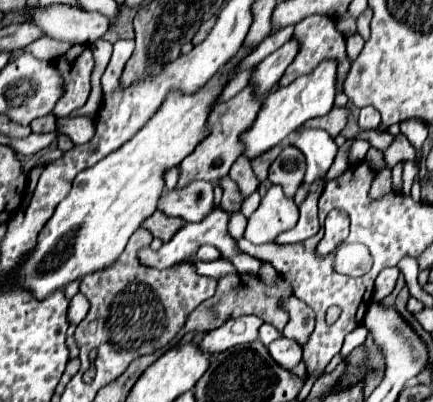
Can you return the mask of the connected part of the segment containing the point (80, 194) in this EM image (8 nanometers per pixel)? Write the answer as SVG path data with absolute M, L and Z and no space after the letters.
M242 45L240 51L228 63L224 63L216 71L216 75L212 79L208 79L208 83L204 87L200 87L192 95L182 95L180 91L172 89L168 93L168 97L164 99L164 103L158 107L156 115L152 115L146 121L146 125L128 143L124 143L124 147L120 147L112 155L104 157L92 169L82 171L74 179L72 189L66 195L66 199L56 207L54 215L50 217L50 221L42 229L36 251L32 251L28 261L24 261L20 265L20 269L16 271L16 283L28 287L36 295L36 299L44 299L52 291L66 287L70 281L82 279L84 275L88 275L92 271L100 271L100 269L112 265L120 257L120 253L124 251L132 233L144 223L144 219L148 219L156 211L156 203L158 203L160 195L164 193L164 173L172 167L178 167L182 163L182 159L188 157L192 153L192 149L208 135L208 115L210 115L214 103L218 101L218 97L222 95L222 89L230 81L230 73L234 71L234 67L250 53L252 53L252 49Z

